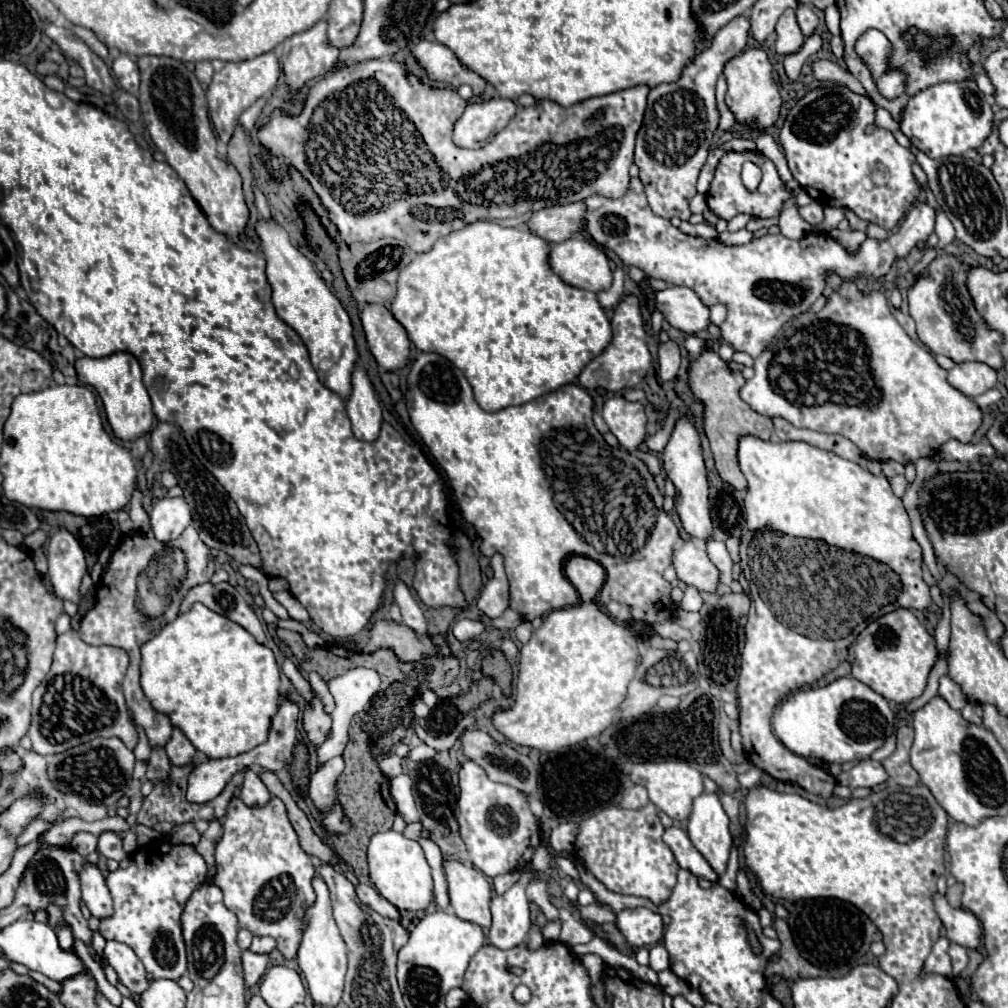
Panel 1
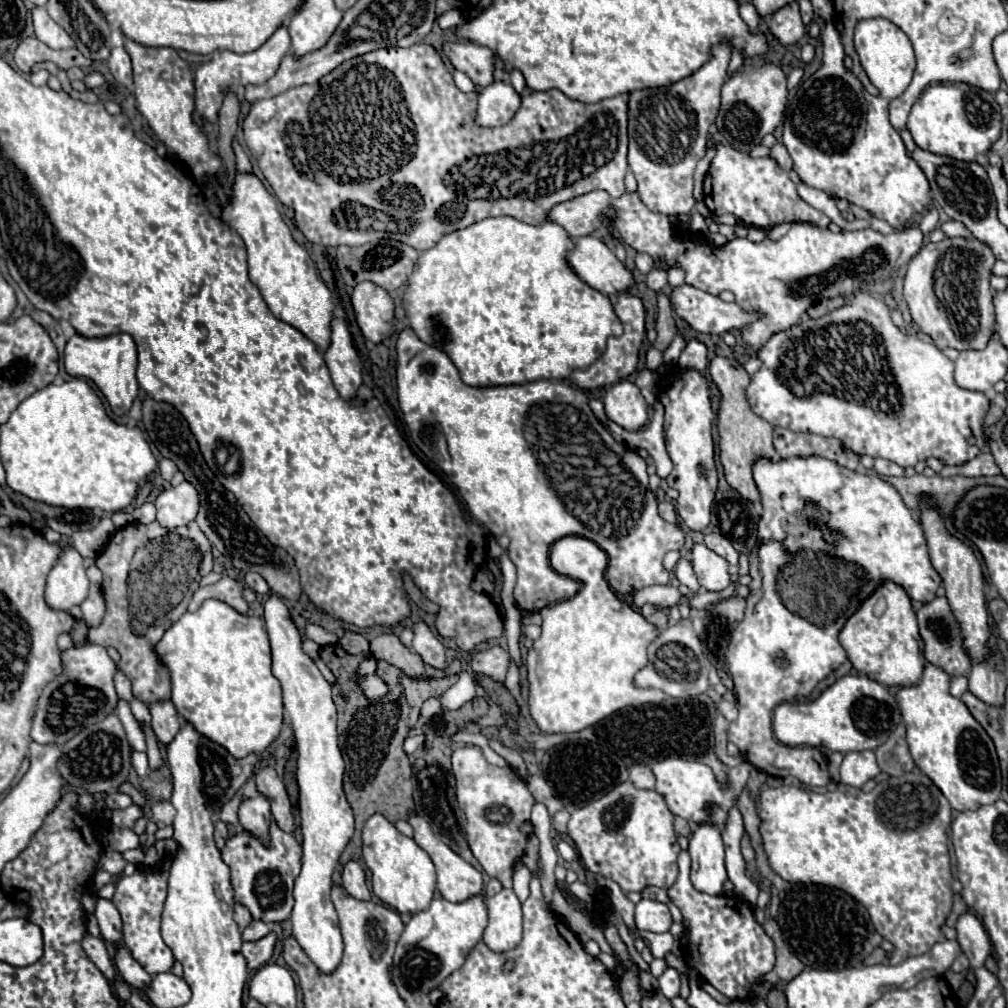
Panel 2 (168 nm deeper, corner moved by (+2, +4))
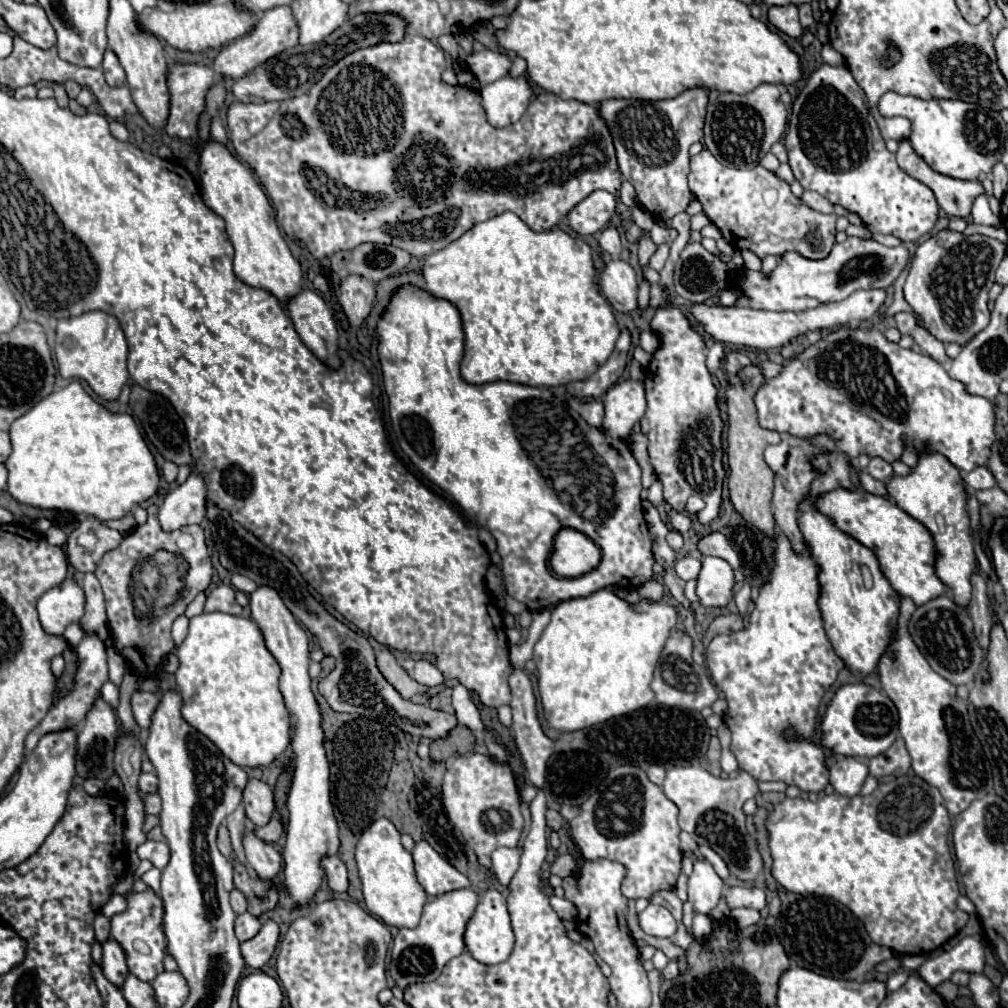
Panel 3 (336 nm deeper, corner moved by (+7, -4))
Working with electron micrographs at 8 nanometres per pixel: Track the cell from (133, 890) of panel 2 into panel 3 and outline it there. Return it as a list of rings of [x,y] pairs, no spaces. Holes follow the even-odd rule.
[[[147,887],[143,893],[127,893],[127,909],[111,917],[111,937],[121,945],[127,957],[129,973],[139,977],[141,981],[151,983],[159,973],[163,973],[163,957],[165,957],[165,935],[163,935],[163,901],[161,897]],[[137,943],[139,947],[137,949]]]

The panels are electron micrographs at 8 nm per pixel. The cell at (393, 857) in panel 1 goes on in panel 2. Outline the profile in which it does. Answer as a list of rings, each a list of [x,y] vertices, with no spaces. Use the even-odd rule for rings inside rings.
[[[372,815],[362,829],[362,857],[372,871],[372,893],[398,913],[426,911],[436,891],[434,863],[414,839],[402,835],[384,815]]]

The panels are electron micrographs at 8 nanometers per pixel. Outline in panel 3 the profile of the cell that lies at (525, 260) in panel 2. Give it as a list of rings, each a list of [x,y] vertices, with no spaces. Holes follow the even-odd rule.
[[[509,211],[473,225],[467,233],[463,233],[457,241],[449,243],[445,249],[427,255],[423,259],[421,273],[425,277],[425,291],[429,295],[437,299],[445,299],[459,309],[459,315],[463,321],[463,333],[465,333],[465,355],[461,361],[461,377],[471,385],[509,381],[509,383],[521,383],[521,385],[531,385],[531,387],[557,387],[569,381],[579,381],[595,373],[597,367],[607,361],[619,337],[619,327],[615,325],[613,309],[595,285],[595,265],[591,259],[591,247],[583,239],[571,237],[561,229],[551,229],[551,231],[541,231],[541,233],[531,231],[515,213],[509,213]]]

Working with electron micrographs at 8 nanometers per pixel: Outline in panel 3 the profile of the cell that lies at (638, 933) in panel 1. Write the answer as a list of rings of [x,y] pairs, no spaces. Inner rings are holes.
[[[651,903],[645,911],[639,913],[639,925],[647,935],[655,935],[655,937],[671,937],[677,929],[677,923],[667,909]]]

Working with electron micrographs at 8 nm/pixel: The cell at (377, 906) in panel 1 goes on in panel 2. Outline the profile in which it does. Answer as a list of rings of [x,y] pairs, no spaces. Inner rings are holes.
[[[348,861],[344,865],[342,887],[346,889],[346,893],[350,893],[356,899],[362,899],[362,901],[370,899],[370,891],[368,891],[366,881],[364,881],[364,869],[356,861]]]

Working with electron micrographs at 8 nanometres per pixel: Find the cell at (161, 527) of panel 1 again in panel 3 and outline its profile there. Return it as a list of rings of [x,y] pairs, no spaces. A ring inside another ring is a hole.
[[[191,473],[183,485],[165,495],[159,507],[159,523],[165,531],[177,531],[185,525],[201,523],[205,517],[205,483],[199,473]]]

